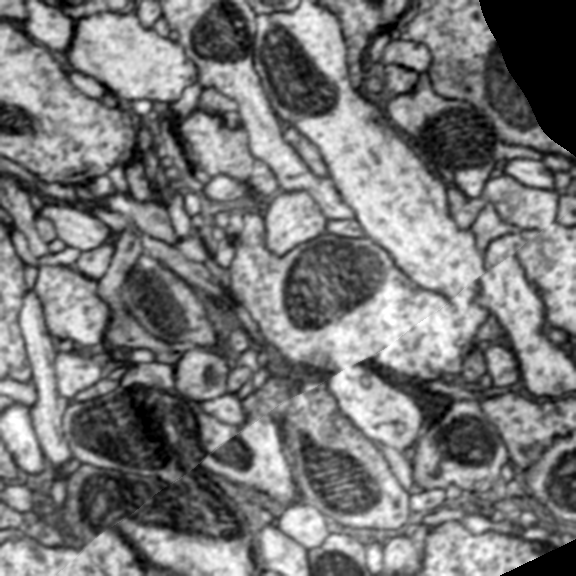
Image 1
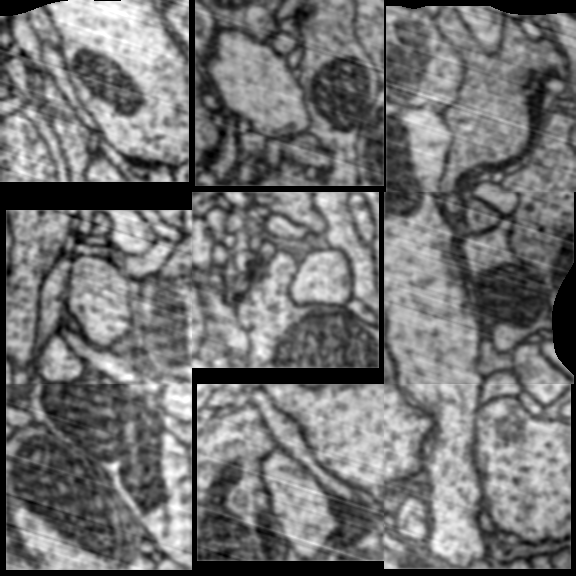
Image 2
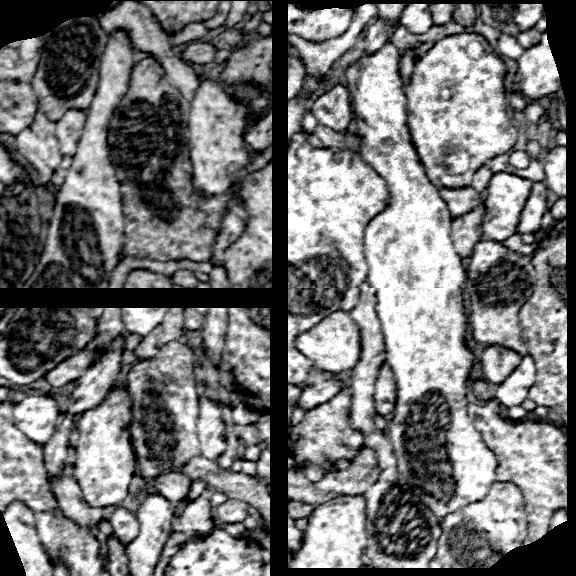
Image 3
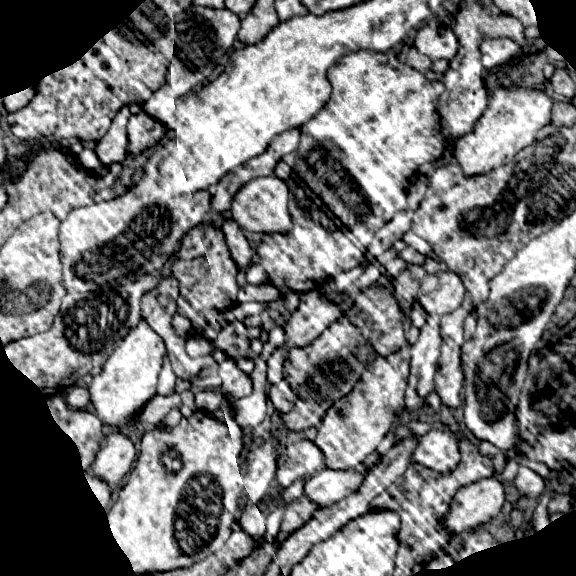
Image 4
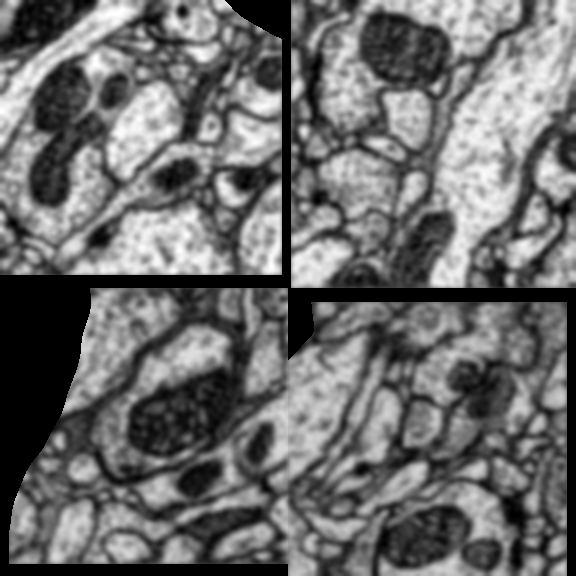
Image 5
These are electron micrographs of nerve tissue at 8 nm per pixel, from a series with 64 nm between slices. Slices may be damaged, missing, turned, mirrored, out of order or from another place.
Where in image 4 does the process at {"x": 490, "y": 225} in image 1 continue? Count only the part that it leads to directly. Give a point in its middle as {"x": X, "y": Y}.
{"x": 288, "y": 5}

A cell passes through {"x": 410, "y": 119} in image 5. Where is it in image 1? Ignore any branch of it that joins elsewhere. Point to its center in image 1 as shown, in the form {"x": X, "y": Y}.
{"x": 294, "y": 219}

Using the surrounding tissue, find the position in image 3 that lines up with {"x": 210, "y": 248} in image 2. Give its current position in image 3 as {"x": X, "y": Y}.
{"x": 219, "y": 434}

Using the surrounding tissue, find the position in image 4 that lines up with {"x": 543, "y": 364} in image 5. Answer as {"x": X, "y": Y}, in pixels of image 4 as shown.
{"x": 338, "y": 330}

